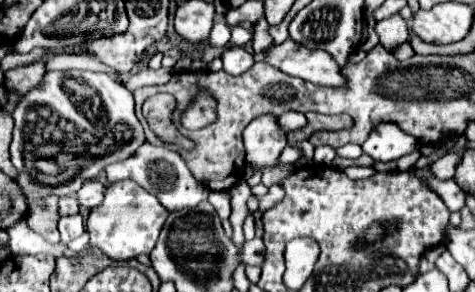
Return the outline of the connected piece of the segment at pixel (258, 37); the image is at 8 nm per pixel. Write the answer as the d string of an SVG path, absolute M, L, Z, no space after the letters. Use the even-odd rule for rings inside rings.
M262 18L256 22L256 34L254 34L254 58L256 60L262 60L262 52L272 46L272 38L266 36L266 28L268 28L268 22ZM264 24L264 26L262 26Z

